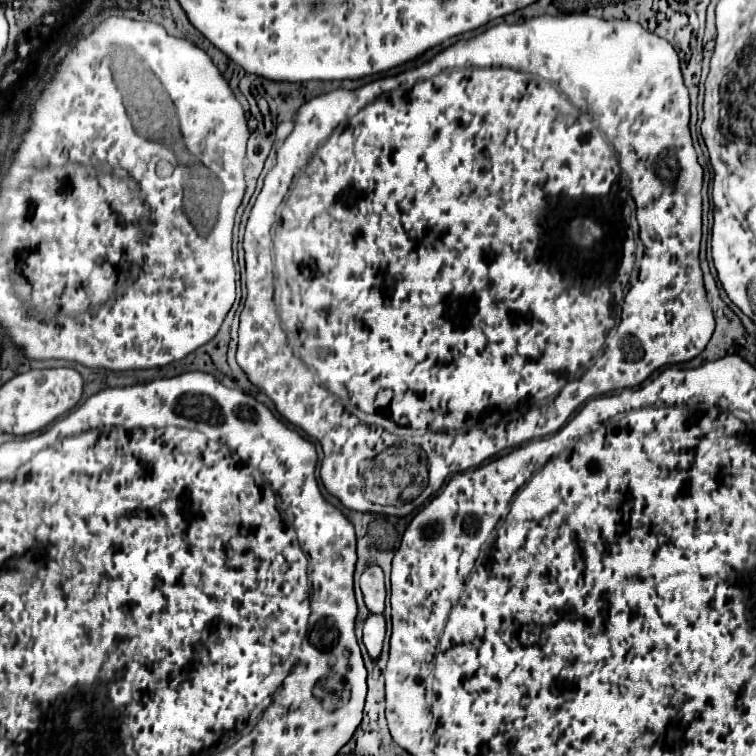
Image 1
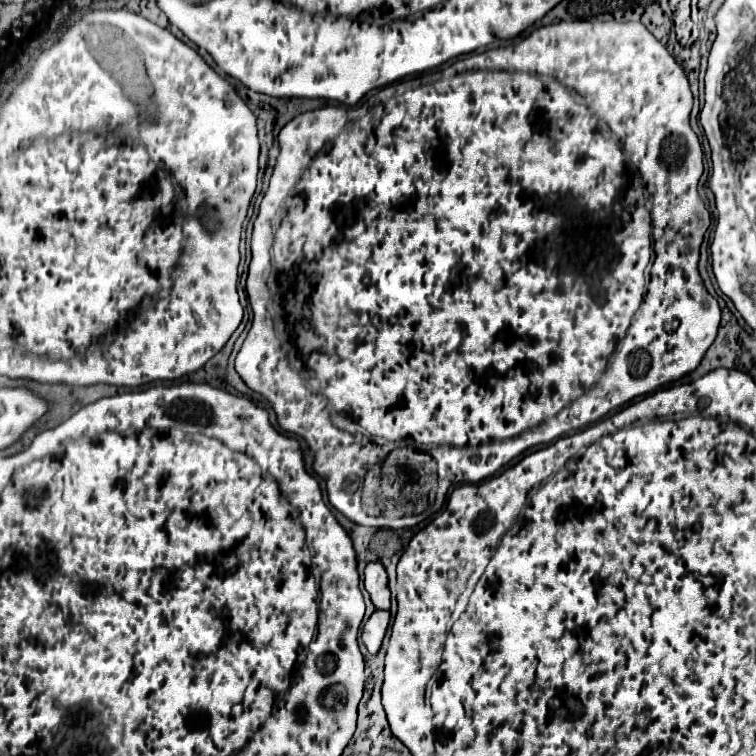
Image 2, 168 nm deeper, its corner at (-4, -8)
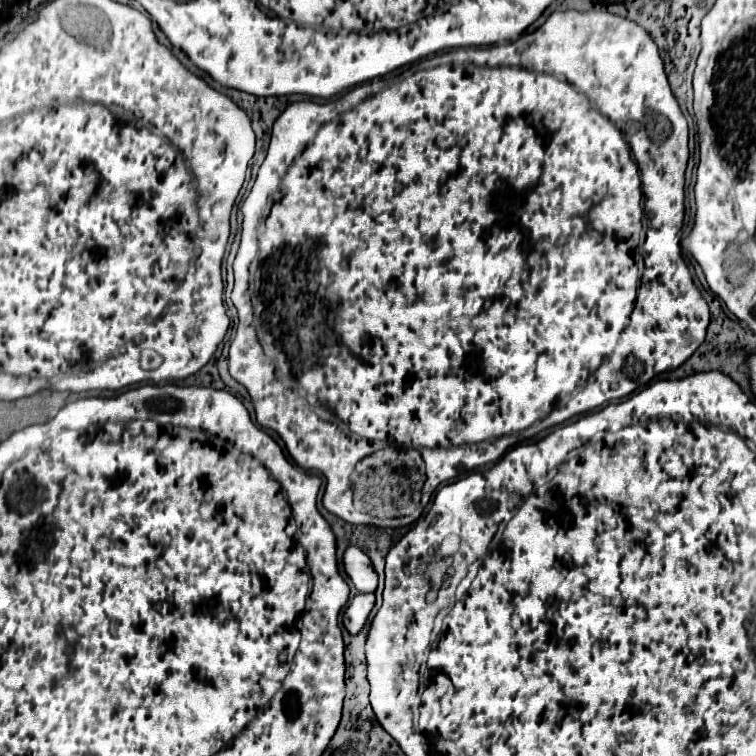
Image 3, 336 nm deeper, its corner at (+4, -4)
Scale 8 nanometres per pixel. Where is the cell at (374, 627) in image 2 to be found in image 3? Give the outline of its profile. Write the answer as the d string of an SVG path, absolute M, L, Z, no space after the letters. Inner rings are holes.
M355 594L347 602L343 614L343 626L349 630L349 634L357 634L363 628L373 604L375 604L375 594Z

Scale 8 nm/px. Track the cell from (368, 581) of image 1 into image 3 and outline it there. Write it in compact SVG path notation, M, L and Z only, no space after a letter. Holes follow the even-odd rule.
M347 546L343 552L343 566L353 582L353 586L359 592L375 592L377 588L377 574L373 570L373 564L369 556L357 548L357 546Z

